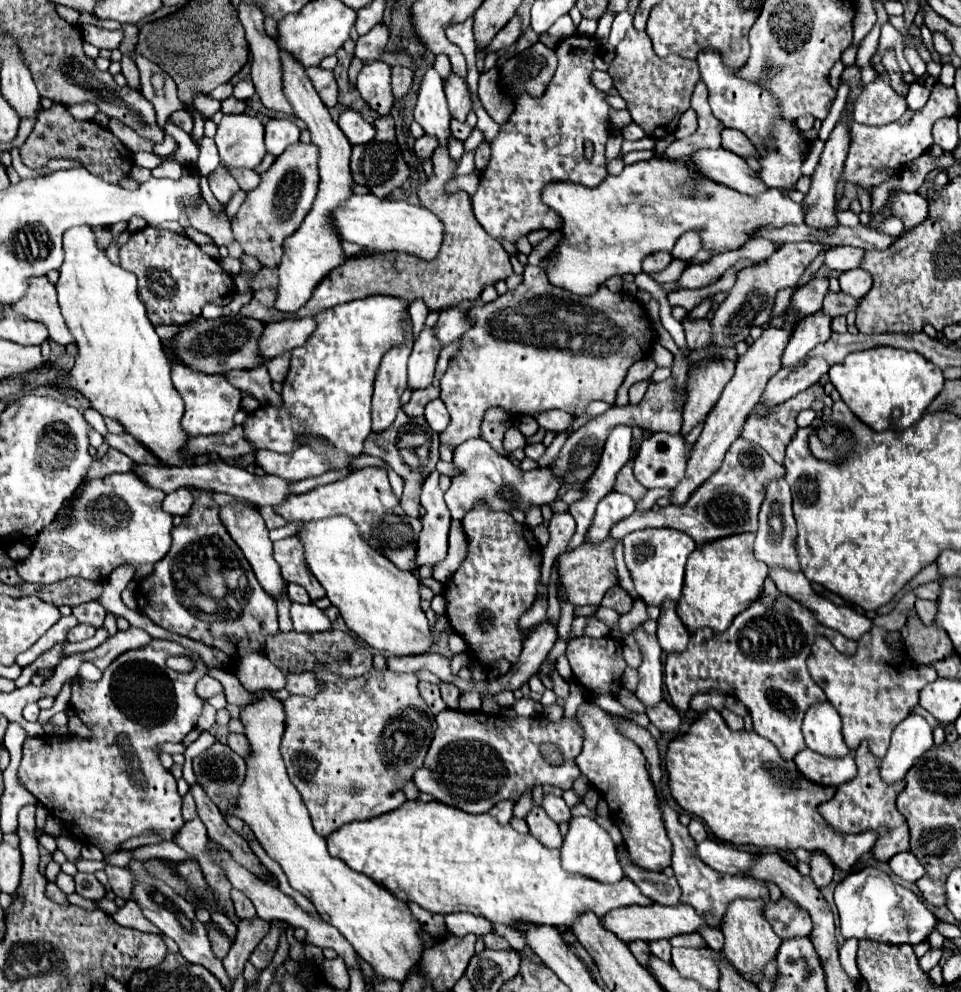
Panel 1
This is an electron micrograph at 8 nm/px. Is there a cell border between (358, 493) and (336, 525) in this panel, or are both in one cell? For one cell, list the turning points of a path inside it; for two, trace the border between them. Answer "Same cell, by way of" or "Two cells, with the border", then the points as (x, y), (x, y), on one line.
Two cells, with the border (304, 523), (315, 522), (332, 516), (347, 516), (351, 520), (351, 523), (356, 524), (360, 536), (366, 541), (366, 544), (370, 546)

